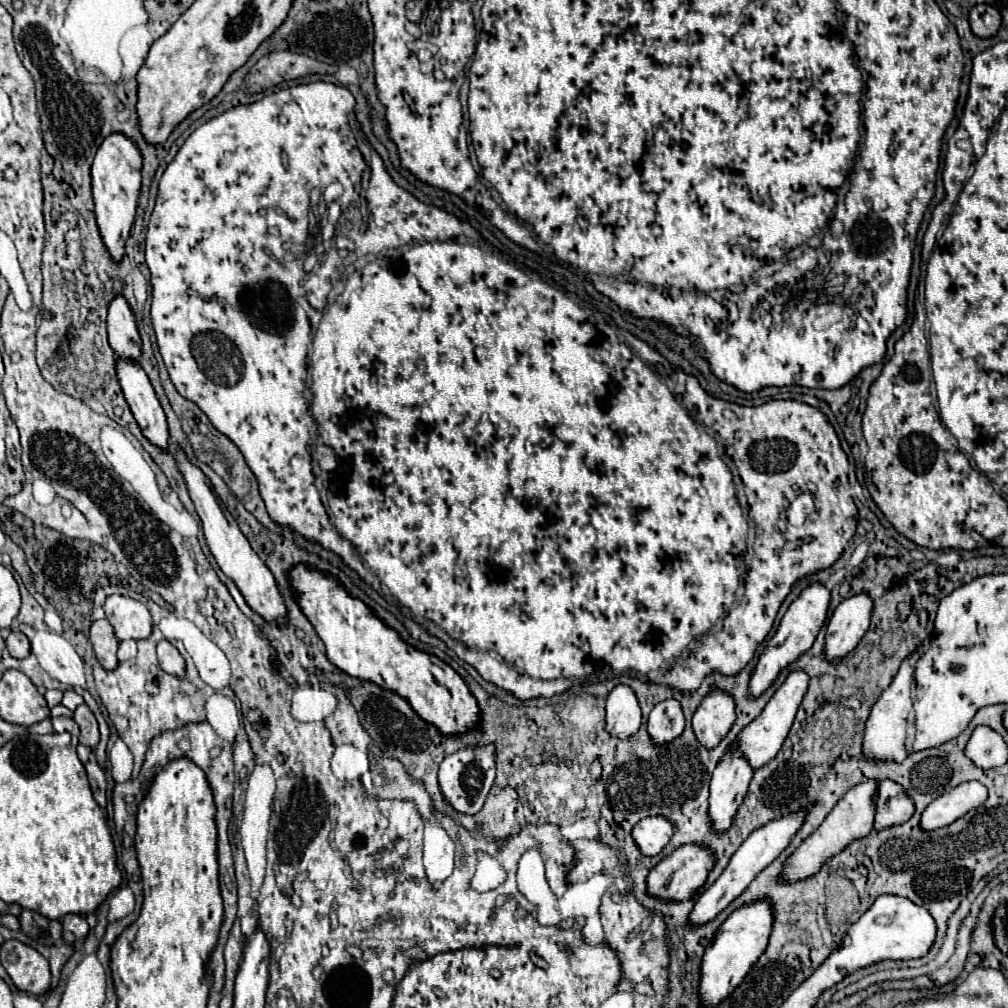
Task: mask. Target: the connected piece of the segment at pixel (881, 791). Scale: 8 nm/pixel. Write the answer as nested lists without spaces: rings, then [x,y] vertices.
[[[880,781],[876,793],[874,829],[888,829],[906,823],[914,815],[914,805],[904,789],[894,781]]]

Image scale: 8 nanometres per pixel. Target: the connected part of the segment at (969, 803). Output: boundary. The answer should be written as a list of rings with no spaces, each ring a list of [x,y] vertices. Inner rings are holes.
[[[968,781],[958,785],[956,789],[944,793],[936,801],[932,801],[922,813],[922,829],[940,829],[968,813],[970,809],[980,807],[988,797],[986,787],[980,781]]]

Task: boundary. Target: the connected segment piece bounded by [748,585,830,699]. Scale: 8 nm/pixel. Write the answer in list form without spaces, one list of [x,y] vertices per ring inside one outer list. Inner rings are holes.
[[[812,585],[812,587],[806,587],[800,593],[800,597],[788,607],[786,615],[782,617],[782,621],[780,621],[774,637],[768,641],[768,645],[766,645],[764,653],[760,655],[760,661],[758,661],[752,677],[750,677],[748,695],[752,699],[758,699],[776,681],[776,677],[780,675],[782,669],[786,669],[788,665],[792,665],[802,653],[806,653],[810,649],[810,645],[814,643],[820,627],[826,621],[828,603],[830,603],[830,591],[824,585]]]

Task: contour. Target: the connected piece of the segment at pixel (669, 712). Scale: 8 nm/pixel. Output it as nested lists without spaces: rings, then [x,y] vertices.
[[[676,699],[658,703],[648,719],[648,735],[652,745],[668,745],[684,731],[684,713]]]

